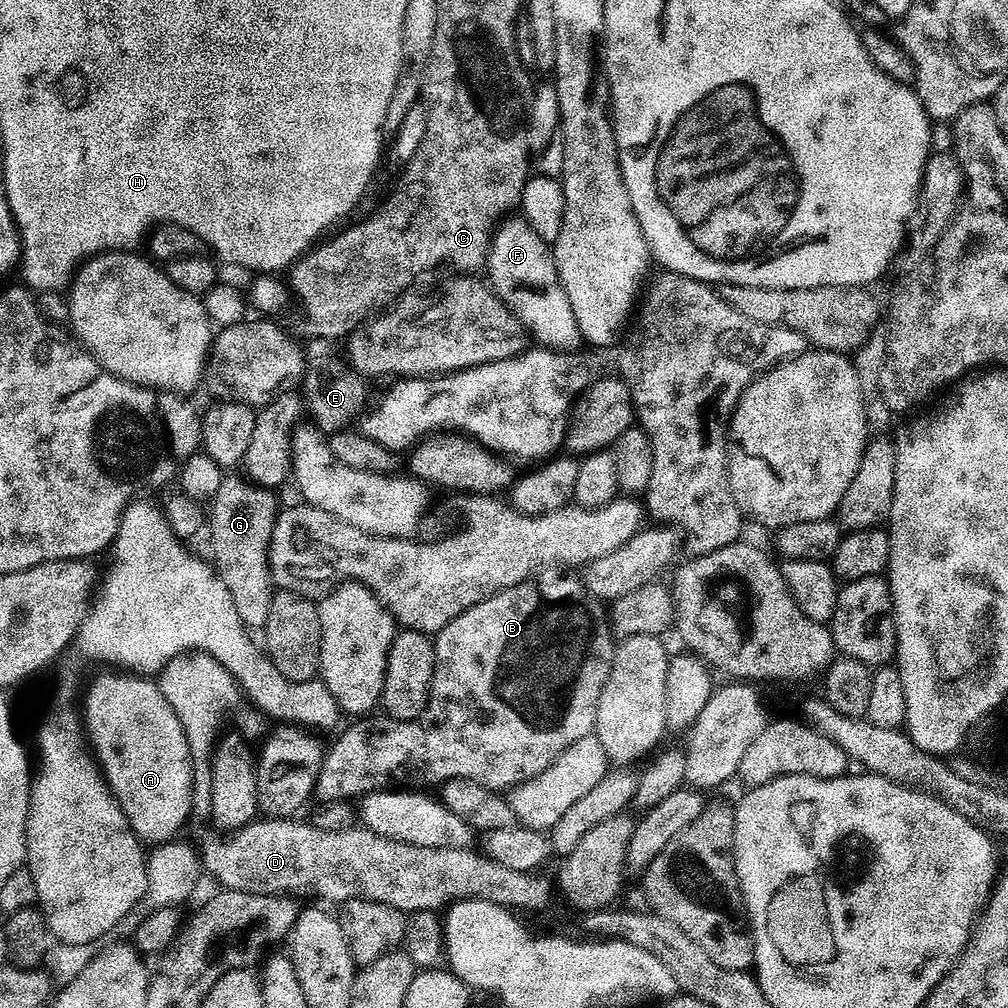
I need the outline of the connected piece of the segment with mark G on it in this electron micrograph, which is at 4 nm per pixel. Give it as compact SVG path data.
M232 474L222 482L222 490L210 504L211 563L238 610L238 618L249 630L267 629L274 607L269 552L278 511L276 512L276 500L272 496L275 495L257 490L247 479L239 480L236 474Z

